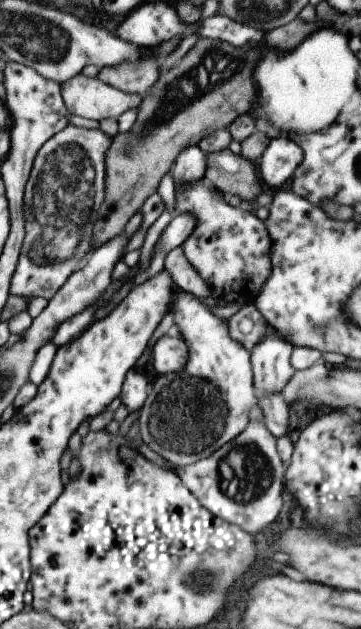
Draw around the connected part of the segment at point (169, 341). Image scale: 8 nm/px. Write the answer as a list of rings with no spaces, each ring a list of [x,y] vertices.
[[[173,332],[164,334],[151,348],[147,372],[150,375],[151,372],[159,372],[159,374],[177,372],[186,364],[186,355],[186,345],[179,336]]]

